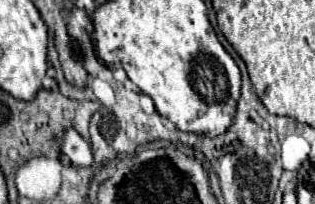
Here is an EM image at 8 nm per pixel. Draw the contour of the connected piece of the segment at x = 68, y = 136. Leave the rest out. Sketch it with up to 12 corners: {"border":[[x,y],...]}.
{"border":[[75,130],[65,132],[63,154],[75,166],[91,166],[93,152]]}

